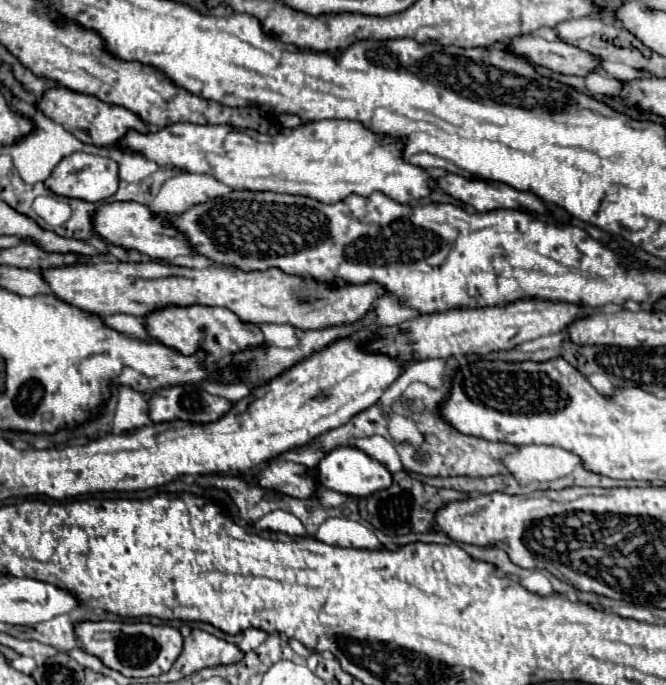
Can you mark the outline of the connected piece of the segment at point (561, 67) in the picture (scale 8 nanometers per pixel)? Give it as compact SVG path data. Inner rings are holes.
M536 36L514 38L510 42L510 50L516 52L518 56L528 58L532 64L544 66L560 74L570 74L570 76L588 76L602 64L600 58L572 44L566 44L562 40L548 42Z

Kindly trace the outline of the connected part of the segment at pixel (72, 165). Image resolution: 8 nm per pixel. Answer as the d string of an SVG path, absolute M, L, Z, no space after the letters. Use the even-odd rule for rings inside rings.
M74 152L60 160L60 164L54 168L52 176L44 184L48 190L60 196L80 198L86 202L102 202L104 198L112 196L118 190L118 162L104 156L96 156L96 154Z

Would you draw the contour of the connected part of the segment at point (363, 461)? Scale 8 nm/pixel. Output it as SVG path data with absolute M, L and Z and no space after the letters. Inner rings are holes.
M340 446L334 448L332 452L328 452L316 466L314 470L316 480L320 482L320 486L340 492L340 494L348 494L348 496L356 496L356 498L364 498L376 490L388 488L392 484L392 476L390 472L376 460L372 460L368 454L364 454L358 448L350 448L350 446Z

